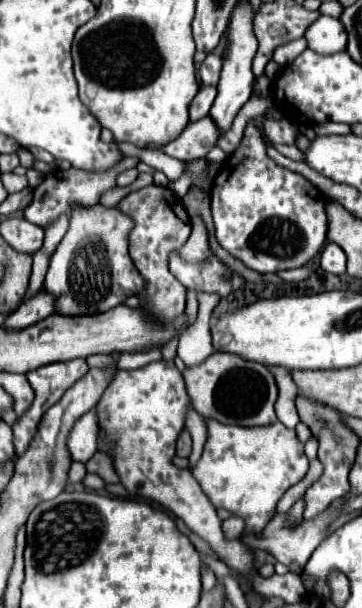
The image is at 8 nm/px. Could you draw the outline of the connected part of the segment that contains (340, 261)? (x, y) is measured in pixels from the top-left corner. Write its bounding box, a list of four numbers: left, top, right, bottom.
[320,244,346,274]

